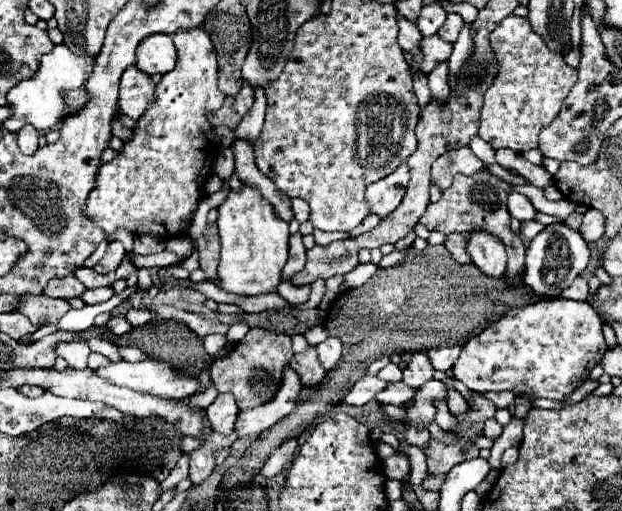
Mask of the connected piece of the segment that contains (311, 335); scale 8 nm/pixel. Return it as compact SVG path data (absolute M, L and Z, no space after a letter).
M316 325L316 327L308 329L308 331L304 333L304 337L306 337L308 345L318 345L318 343L322 343L324 339L328 339L328 333L326 333L324 325Z

